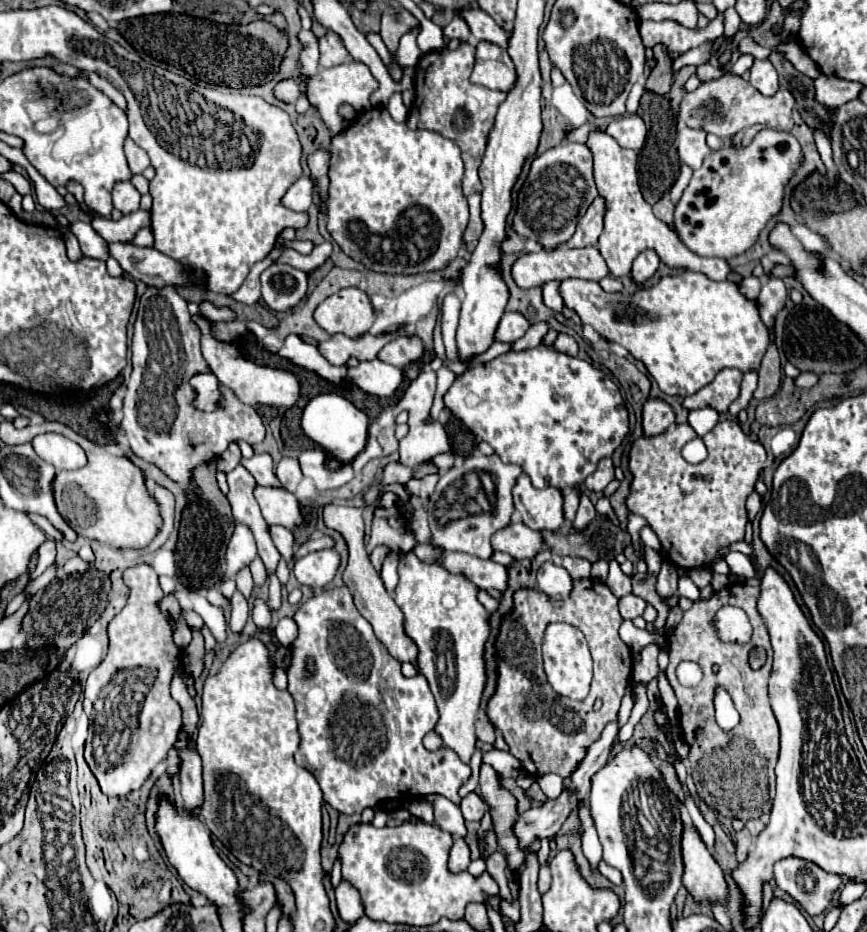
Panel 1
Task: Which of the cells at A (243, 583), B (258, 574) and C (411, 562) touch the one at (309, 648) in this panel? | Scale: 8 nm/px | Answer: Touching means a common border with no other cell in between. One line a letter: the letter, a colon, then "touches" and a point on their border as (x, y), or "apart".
A: apart
B: apart
C: touches (433, 697)

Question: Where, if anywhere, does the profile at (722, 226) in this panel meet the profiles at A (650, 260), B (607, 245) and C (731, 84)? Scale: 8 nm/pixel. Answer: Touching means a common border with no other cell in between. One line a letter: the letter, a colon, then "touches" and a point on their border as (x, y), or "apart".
A: apart
B: touches (693, 251)
C: touches (778, 128)

